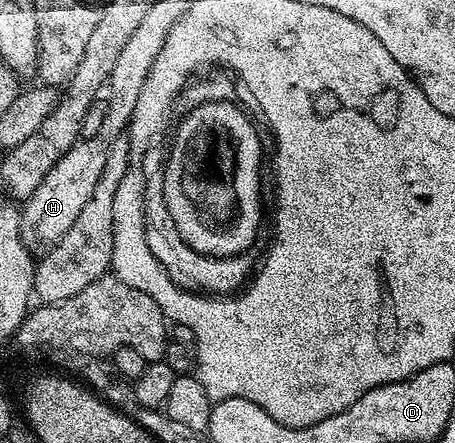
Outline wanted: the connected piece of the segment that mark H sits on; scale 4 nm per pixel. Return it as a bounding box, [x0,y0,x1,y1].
[20,137,111,254]

